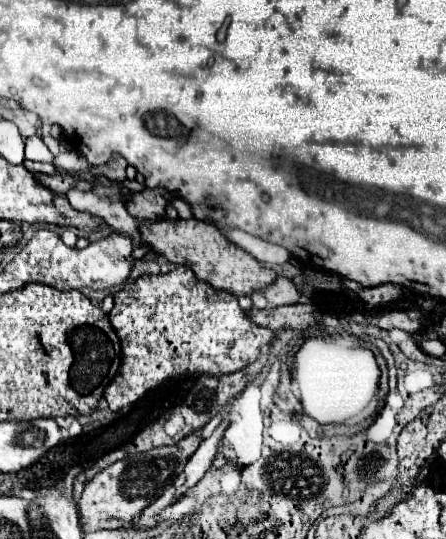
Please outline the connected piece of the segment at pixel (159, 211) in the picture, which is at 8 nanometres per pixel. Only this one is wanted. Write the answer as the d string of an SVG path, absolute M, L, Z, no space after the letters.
M143 189L141 193L133 193L131 199L125 199L125 209L139 221L159 221L165 219L165 207L174 198L178 197L165 193L165 189Z

